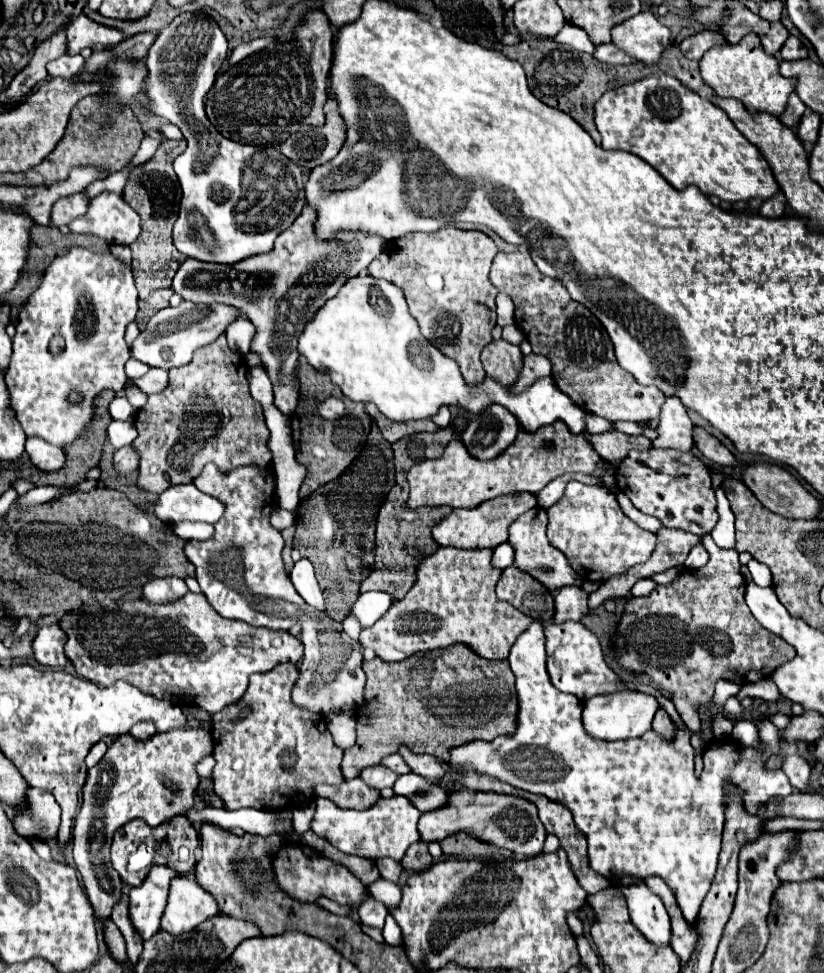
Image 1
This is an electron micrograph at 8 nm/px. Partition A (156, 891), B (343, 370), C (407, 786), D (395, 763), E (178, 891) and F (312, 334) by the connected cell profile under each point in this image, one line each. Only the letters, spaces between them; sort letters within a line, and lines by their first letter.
A
B F
C
D
E

